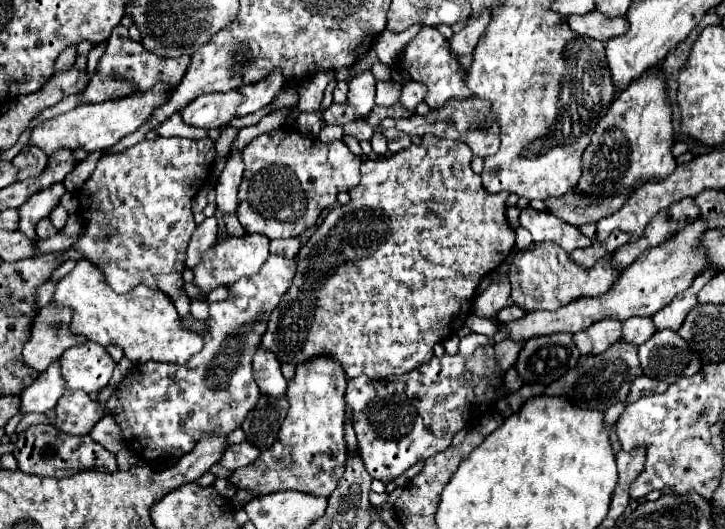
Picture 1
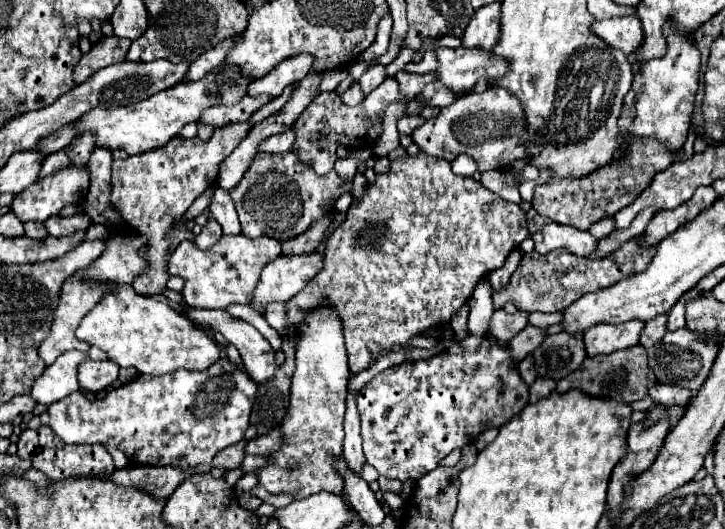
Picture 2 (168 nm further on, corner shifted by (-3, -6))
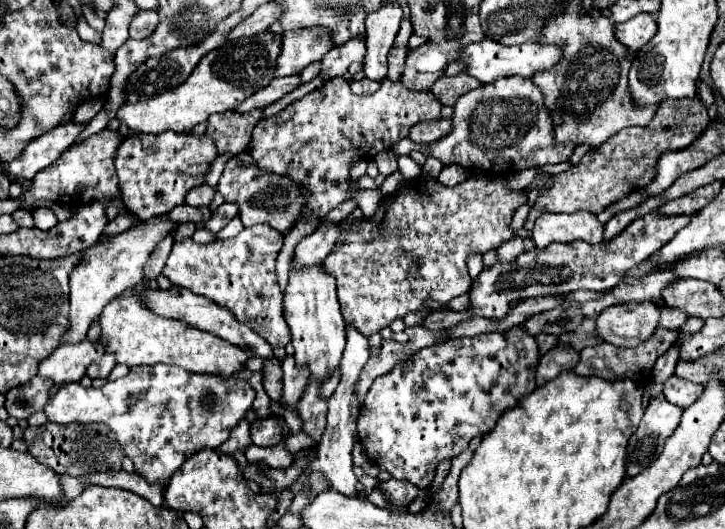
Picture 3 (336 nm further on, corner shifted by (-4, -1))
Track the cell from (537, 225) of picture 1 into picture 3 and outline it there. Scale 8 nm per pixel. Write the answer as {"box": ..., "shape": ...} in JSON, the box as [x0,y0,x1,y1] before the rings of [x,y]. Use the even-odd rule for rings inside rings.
{"box":[533,213,603,249],"shape":[[[545,213],[535,221],[533,241],[537,249],[545,249],[549,243],[571,243],[571,241],[587,241],[587,243],[601,243],[603,239],[603,225],[591,213]]]}

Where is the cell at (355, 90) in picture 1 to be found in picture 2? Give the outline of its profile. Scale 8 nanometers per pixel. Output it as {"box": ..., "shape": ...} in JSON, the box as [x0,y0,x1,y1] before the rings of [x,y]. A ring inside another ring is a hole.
{"box":[358,64,386,94],"shape":[[[370,64],[368,70],[360,76],[358,84],[362,86],[364,94],[370,94],[376,86],[380,86],[380,82],[384,82],[386,78],[386,68],[382,64]]]}

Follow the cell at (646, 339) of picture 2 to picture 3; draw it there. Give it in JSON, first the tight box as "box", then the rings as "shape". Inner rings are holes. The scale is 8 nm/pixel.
{"box":[659,307,687,331],"shape":[[[661,307],[661,317],[659,317],[659,327],[663,329],[673,329],[677,331],[683,323],[687,321],[687,315],[681,313],[679,309],[671,309],[671,307]]]}

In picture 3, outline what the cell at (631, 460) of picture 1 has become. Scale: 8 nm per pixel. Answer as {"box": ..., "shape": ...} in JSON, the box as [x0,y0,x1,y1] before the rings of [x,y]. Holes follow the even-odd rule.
{"box":[627,395,683,477],"shape":[[[663,395],[655,397],[649,403],[637,431],[629,439],[629,447],[627,447],[627,475],[629,477],[647,469],[651,461],[661,453],[665,439],[677,427],[681,413],[683,409],[679,409],[677,405],[671,405]]]}

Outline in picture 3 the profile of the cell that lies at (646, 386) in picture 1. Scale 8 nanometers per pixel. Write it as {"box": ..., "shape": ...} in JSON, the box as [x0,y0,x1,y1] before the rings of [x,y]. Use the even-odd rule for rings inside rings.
{"box":[663,375,703,409],"shape":[[[677,375],[669,377],[665,383],[663,383],[663,395],[667,397],[669,403],[685,409],[689,405],[695,403],[695,399],[701,395],[701,389],[703,385],[697,385],[697,383],[691,383],[691,381],[685,381]]]}

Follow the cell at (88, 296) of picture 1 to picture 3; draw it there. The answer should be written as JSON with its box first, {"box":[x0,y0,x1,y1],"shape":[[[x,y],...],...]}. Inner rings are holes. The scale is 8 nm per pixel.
{"box":[99,293,251,375],"shape":[[[135,293],[121,295],[109,301],[99,317],[101,325],[101,343],[105,345],[105,353],[113,353],[117,363],[125,363],[129,367],[135,365],[177,365],[191,373],[219,373],[233,375],[239,371],[251,353],[245,353],[237,345],[207,333],[193,329],[177,319],[167,319],[155,315]]]}

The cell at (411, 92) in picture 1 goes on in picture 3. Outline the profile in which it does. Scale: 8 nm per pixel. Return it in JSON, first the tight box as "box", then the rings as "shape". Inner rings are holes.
{"box":[431,73,481,105],"shape":[[[459,73],[455,77],[441,77],[433,83],[431,91],[441,101],[441,105],[453,105],[461,93],[467,93],[469,89],[477,89],[481,81],[475,77],[469,77],[467,73]]]}

